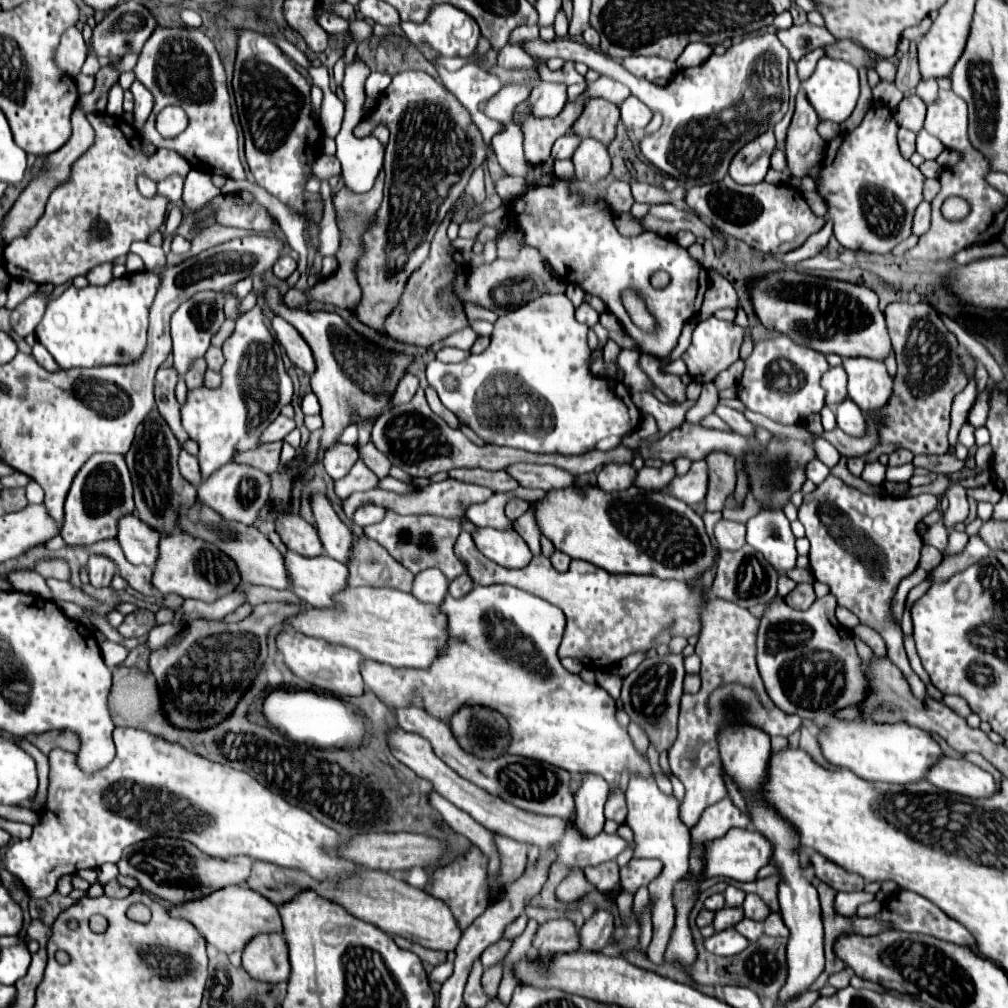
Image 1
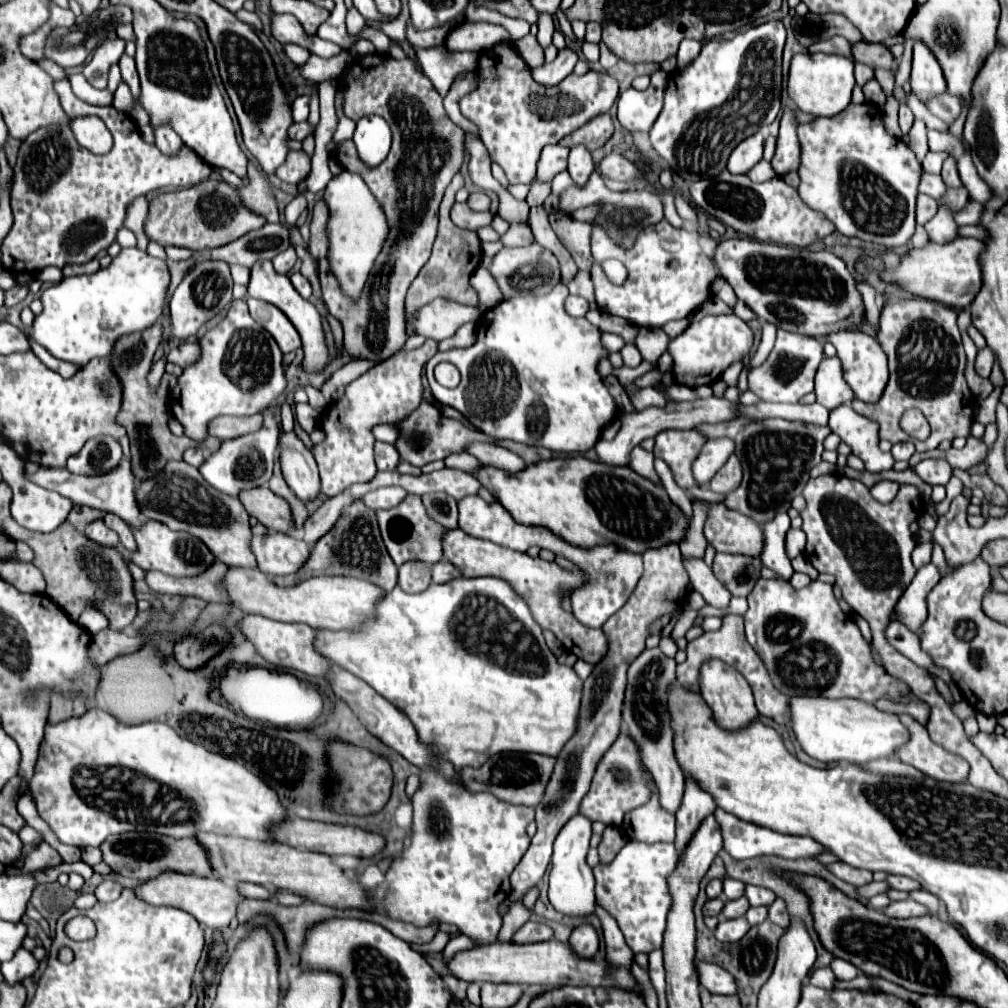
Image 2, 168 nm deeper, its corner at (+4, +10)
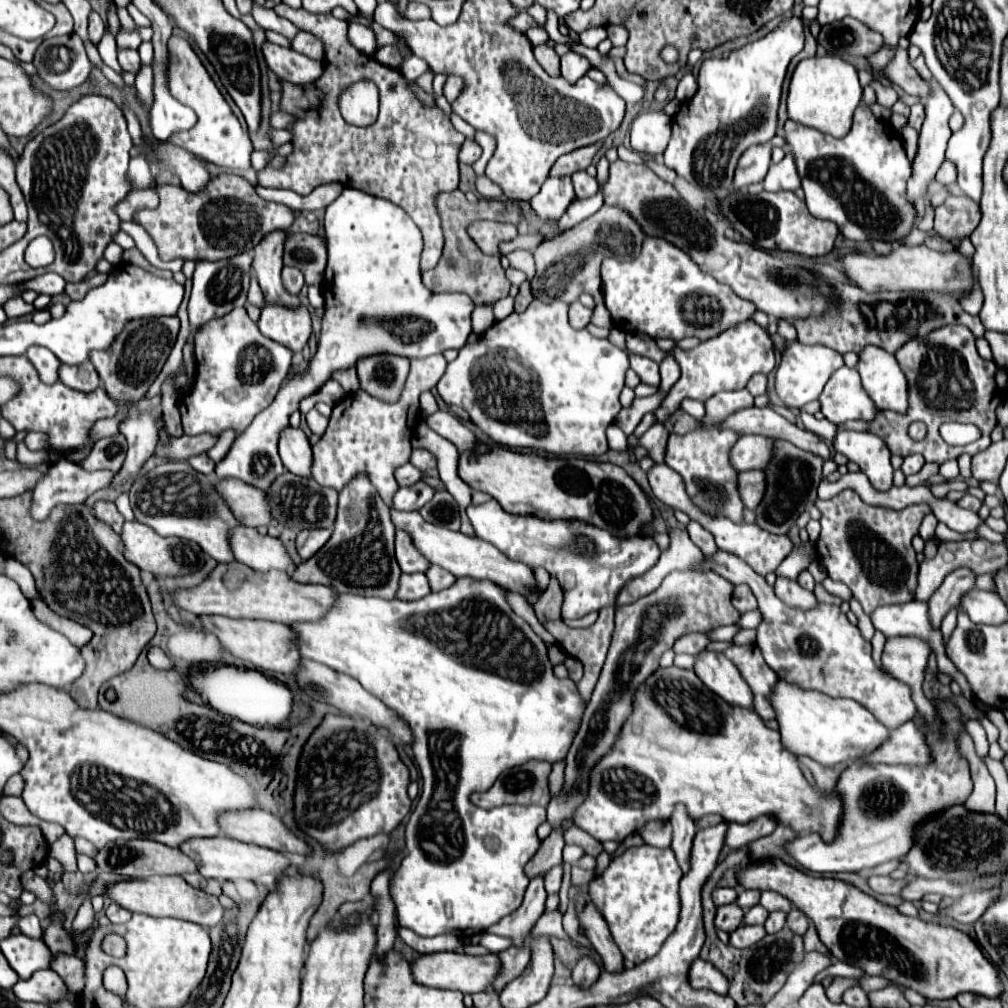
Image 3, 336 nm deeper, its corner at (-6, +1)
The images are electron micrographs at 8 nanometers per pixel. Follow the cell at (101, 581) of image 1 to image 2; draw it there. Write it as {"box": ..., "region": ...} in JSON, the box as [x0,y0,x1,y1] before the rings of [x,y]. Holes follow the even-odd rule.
{"box":[84,518,118,546],"region":[[[102,518],[90,522],[84,532],[86,532],[88,538],[92,538],[92,540],[98,542],[98,544],[104,544],[104,546],[118,546],[118,534],[116,534],[114,530],[110,530],[110,528],[104,524]]]}

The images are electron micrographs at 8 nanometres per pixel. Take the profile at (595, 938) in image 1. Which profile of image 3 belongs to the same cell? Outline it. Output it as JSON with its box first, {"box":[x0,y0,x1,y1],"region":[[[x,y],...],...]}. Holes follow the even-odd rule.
{"box":[572,955,600,987],"region":[[[590,955],[580,957],[580,961],[576,963],[576,967],[572,971],[574,983],[578,983],[582,987],[588,987],[590,983],[594,983],[594,979],[598,979],[598,975],[600,975],[600,967],[598,967],[596,959]]]}

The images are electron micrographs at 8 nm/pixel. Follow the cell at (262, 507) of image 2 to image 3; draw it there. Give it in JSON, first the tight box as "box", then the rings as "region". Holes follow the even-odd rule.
{"box":[218,479,274,527],"region":[[[226,479],[226,483],[218,483],[218,489],[242,525],[262,527],[274,521],[264,491],[238,483],[238,479]]]}

